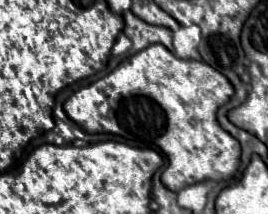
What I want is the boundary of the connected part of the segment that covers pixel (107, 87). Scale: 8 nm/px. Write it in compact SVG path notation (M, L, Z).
M151 45L143 51L127 57L113 69L109 75L97 79L95 83L75 91L63 105L69 119L73 119L81 129L87 133L113 133L121 135L131 145L137 141L145 141L143 145L159 145L159 149L167 155L169 165L161 175L161 181L171 191L181 191L199 181L227 181L239 167L241 145L235 137L231 137L219 123L217 123L217 109L229 101L233 95L233 85L225 75L203 61L193 59L177 59L167 47Z

